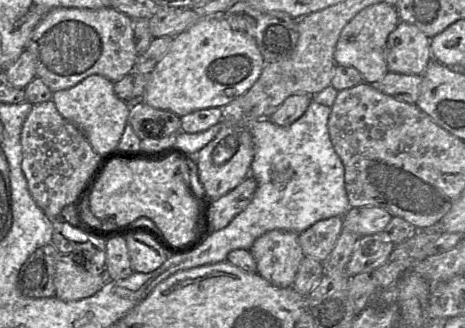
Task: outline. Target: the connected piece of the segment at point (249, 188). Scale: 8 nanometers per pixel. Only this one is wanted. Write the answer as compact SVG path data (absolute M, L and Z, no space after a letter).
M248 176L235 189L214 201L210 213L212 233L224 229L251 203L257 189L254 177Z

